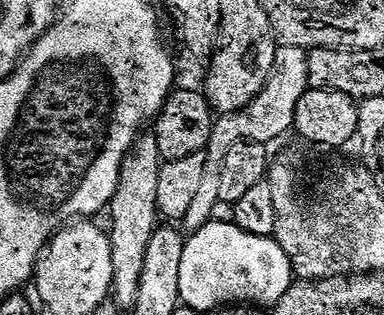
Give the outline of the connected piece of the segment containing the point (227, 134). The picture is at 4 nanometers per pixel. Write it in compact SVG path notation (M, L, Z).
M280 47L275 53L275 71L268 78L266 86L261 90L253 103L239 112L223 114L214 121L211 129L211 137L207 143L207 165L205 175L198 193L185 218L181 221L182 227L188 233L196 232L198 228L204 228L212 223L211 215L213 206L217 205L219 195L219 179L221 178L221 166L225 162L225 154L229 146L233 146L242 140L252 140L258 144L270 145L271 140L289 133L295 127L295 115L297 114L297 102L309 91L309 66L307 65L308 53L302 48Z

